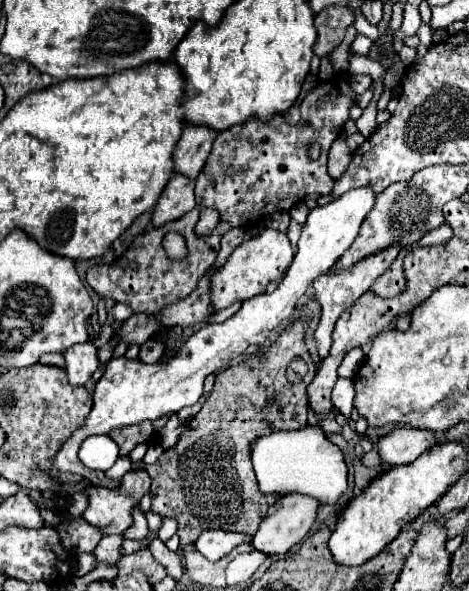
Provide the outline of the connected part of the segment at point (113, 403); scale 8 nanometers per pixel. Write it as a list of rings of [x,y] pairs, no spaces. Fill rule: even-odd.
[[[367,184],[363,188],[353,188],[337,200],[319,206],[309,212],[307,222],[303,226],[297,254],[293,264],[289,266],[285,278],[271,294],[259,294],[243,302],[241,310],[225,320],[223,324],[209,324],[201,330],[193,332],[189,340],[181,346],[181,350],[167,360],[167,364],[143,364],[137,360],[115,358],[109,362],[107,372],[95,384],[93,392],[93,408],[81,428],[77,428],[57,450],[53,456],[53,468],[59,472],[85,474],[85,466],[79,460],[77,452],[85,438],[93,434],[109,434],[111,430],[139,424],[143,420],[155,420],[161,414],[179,412],[185,406],[193,406],[203,394],[203,380],[225,368],[233,358],[241,356],[251,344],[263,344],[271,330],[281,326],[295,310],[297,300],[305,294],[307,286],[321,274],[327,274],[333,262],[353,244],[363,224],[363,218],[375,206],[373,186]]]

